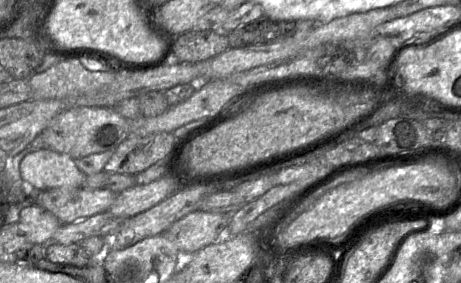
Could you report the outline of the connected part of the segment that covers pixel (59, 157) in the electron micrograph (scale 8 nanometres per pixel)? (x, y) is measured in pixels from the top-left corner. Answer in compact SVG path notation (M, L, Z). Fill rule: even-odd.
M48 148L31 149L20 162L20 174L35 191L79 188L86 179L71 156Z

